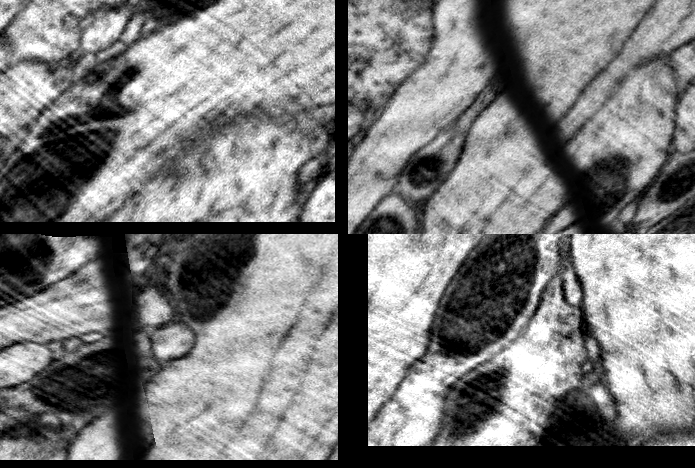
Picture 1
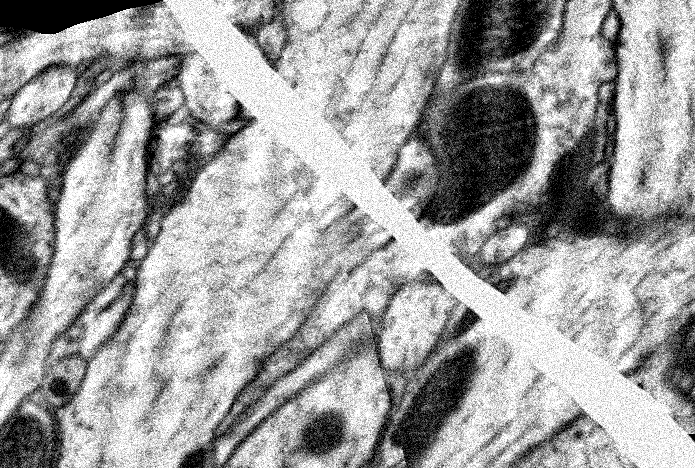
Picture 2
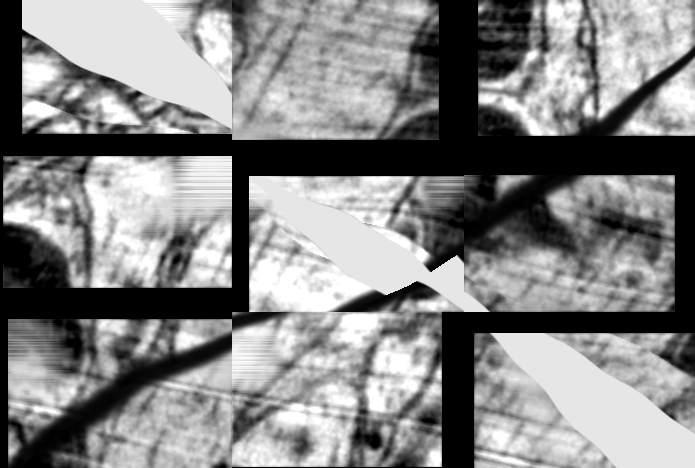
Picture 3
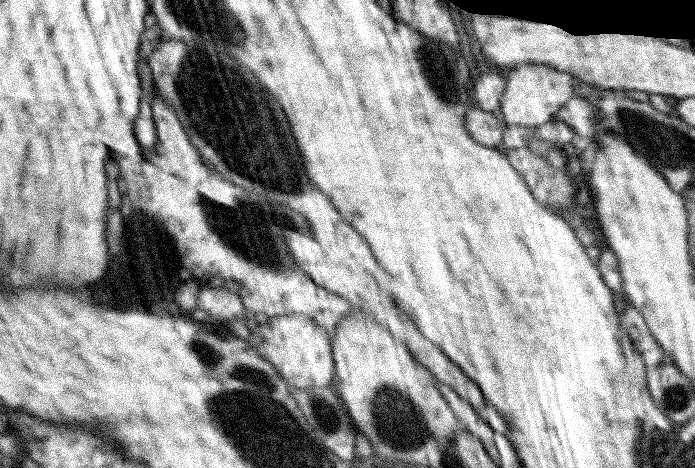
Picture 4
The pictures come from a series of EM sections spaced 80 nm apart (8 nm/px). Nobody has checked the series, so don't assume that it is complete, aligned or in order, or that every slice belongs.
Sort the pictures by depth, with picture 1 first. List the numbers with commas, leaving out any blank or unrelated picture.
1, 4, 2, 3

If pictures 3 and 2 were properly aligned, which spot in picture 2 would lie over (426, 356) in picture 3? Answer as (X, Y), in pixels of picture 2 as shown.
(443, 322)

